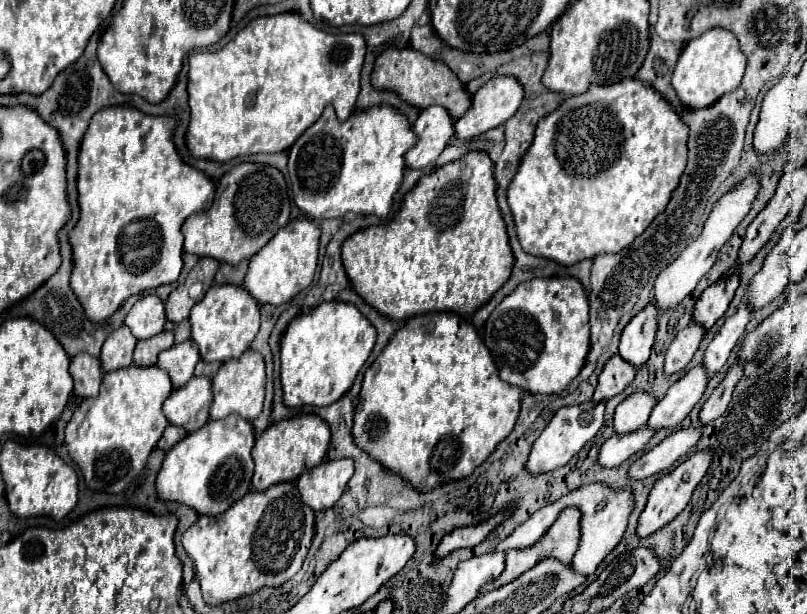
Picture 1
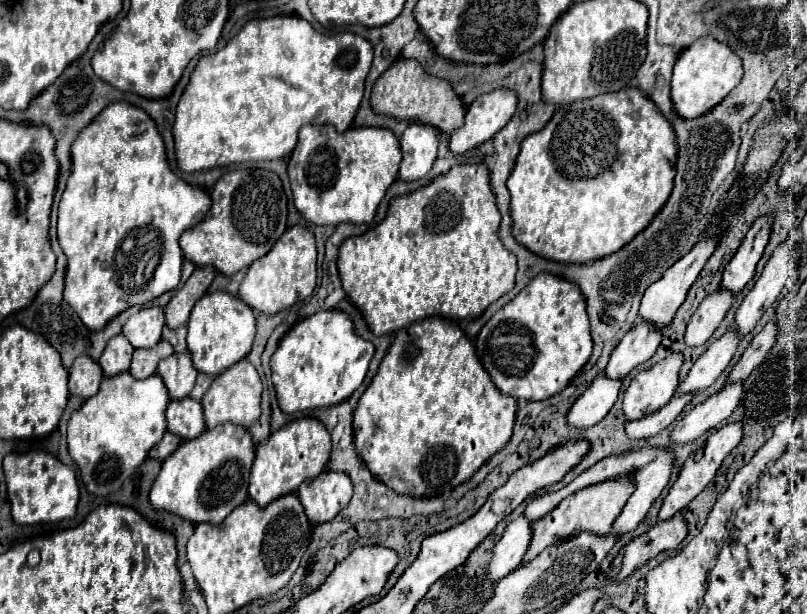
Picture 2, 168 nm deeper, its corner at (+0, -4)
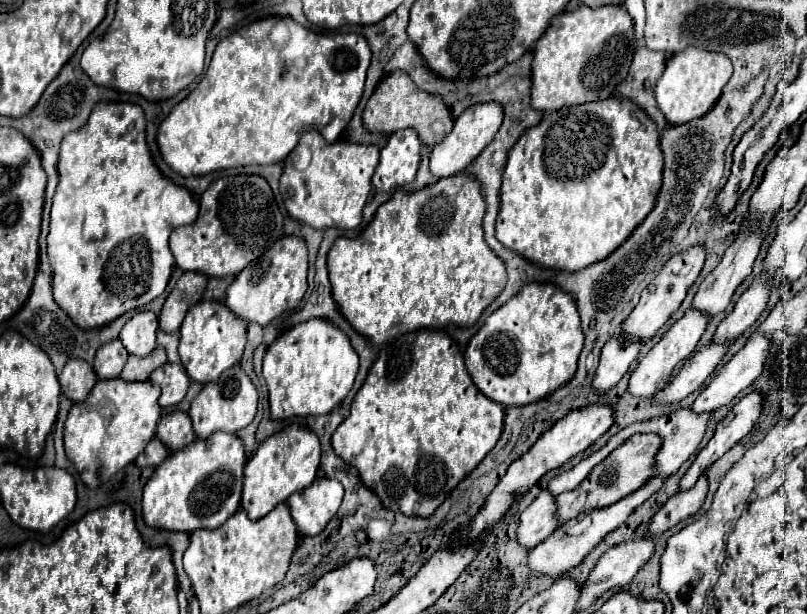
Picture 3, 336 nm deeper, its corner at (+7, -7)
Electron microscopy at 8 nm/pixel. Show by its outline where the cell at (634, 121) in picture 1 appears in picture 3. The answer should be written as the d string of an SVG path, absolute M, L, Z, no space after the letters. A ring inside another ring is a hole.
M609 97L603 101L593 101L593 103L583 103L583 105L573 105L573 107L565 107L553 113L547 113L543 117L543 121L533 127L527 129L519 141L513 145L505 171L503 171L503 183L501 183L501 209L499 209L499 217L495 223L495 237L499 243L503 243L507 249L523 255L527 261L537 263L539 267L545 269L563 269L563 271L579 271L591 263L597 263L601 259L605 259L607 255L611 255L631 233L633 229L651 213L657 193L661 189L661 181L663 181L663 151L659 145L659 133L657 127L653 125L651 117L633 101L625 99L625 97Z

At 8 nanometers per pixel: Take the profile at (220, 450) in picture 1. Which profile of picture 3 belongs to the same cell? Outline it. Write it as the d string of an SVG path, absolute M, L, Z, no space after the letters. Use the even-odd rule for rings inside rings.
M217 431L207 439L197 439L185 449L169 455L153 473L153 477L143 487L143 519L149 527L169 529L169 531L185 531L191 533L195 529L217 529L227 517L231 517L239 509L241 489L243 489L243 465L247 457L243 451L243 441L237 435Z

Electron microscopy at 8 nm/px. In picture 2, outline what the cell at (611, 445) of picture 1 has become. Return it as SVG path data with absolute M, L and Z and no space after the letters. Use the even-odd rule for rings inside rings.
M674 394L670 398L670 402L666 406L662 406L660 410L640 418L640 420L632 420L626 424L626 436L630 440L640 440L640 438L650 438L658 432L662 432L666 426L670 426L676 416L684 410L684 406L694 398L694 394Z

